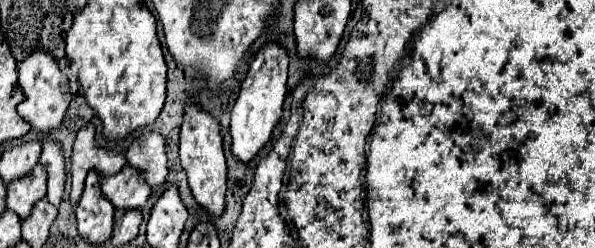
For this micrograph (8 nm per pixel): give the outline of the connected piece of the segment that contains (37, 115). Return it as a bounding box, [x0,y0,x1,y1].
[17,51,71,133]

